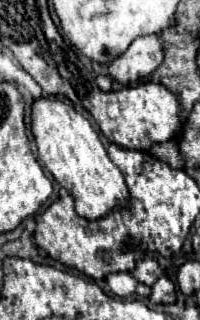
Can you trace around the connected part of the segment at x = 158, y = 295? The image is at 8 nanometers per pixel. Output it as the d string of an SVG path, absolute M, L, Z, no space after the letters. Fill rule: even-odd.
M162 276L162 278L152 286L150 302L154 302L154 304L172 304L174 300L176 300L174 282L168 280L166 276Z

